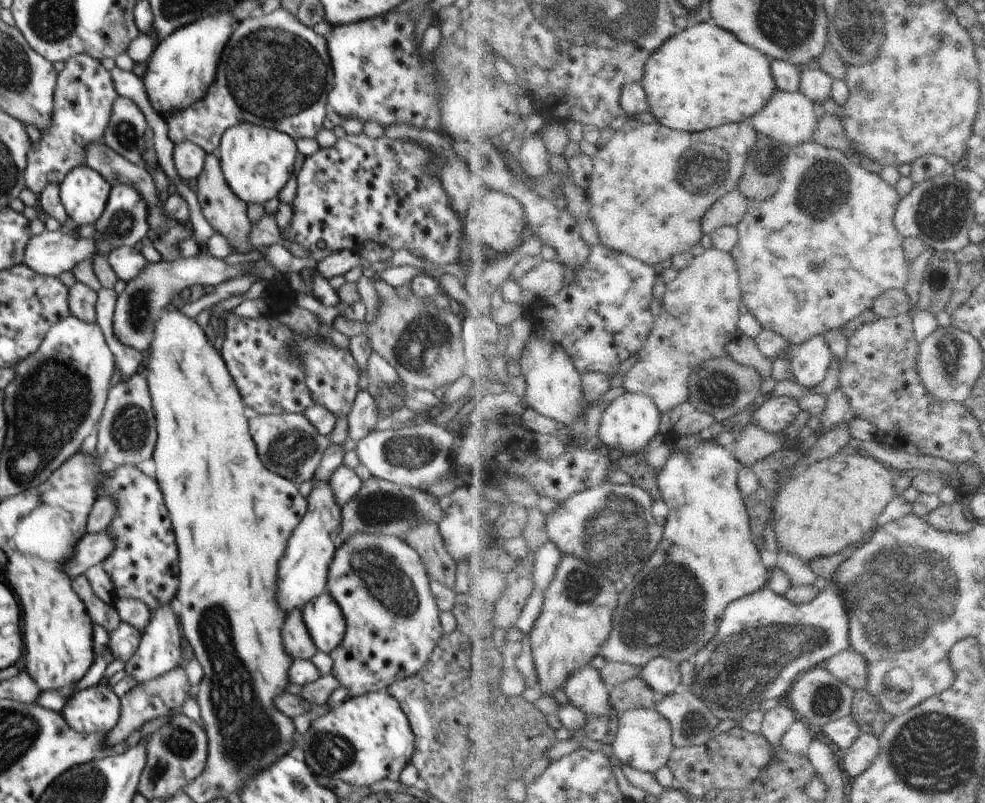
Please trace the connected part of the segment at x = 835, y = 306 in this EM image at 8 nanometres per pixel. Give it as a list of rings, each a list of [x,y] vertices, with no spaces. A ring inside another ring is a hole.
[[[816,141],[805,142],[793,148],[788,158],[787,171],[784,172],[784,182],[780,192],[766,202],[753,201],[751,211],[744,218],[744,222],[737,226],[741,239],[731,253],[739,264],[743,304],[748,308],[748,312],[754,314],[766,330],[778,332],[791,346],[801,346],[815,336],[828,334],[832,330],[842,330],[865,312],[874,310],[876,302],[886,292],[894,289],[906,290],[911,279],[910,265],[912,262],[904,248],[907,238],[897,228],[895,220],[902,202],[903,196],[897,187],[888,184],[880,174],[872,174],[864,165],[856,164],[847,153],[839,148],[827,147]]]

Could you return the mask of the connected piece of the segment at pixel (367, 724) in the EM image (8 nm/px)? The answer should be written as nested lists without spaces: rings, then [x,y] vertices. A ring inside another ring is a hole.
[[[387,691],[345,699],[330,712],[314,718],[302,735],[305,763],[315,775],[331,782],[369,787],[388,777],[399,777],[414,754],[414,733],[398,700]]]

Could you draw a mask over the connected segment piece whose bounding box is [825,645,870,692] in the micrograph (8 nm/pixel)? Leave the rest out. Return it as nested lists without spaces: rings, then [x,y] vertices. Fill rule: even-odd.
[[[855,645],[840,652],[832,660],[827,660],[825,667],[839,676],[846,684],[857,691],[865,692],[870,684],[870,670],[867,658]]]

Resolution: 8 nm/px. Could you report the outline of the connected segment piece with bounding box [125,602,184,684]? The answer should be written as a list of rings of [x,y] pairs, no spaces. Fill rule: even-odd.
[[[175,602],[166,604],[166,606],[160,606],[158,610],[151,612],[151,618],[146,628],[144,628],[136,654],[125,665],[126,674],[132,676],[138,684],[154,680],[156,676],[162,676],[162,674],[170,672],[172,668],[176,668],[176,666],[184,662],[182,659],[181,631],[178,630],[177,617]]]

